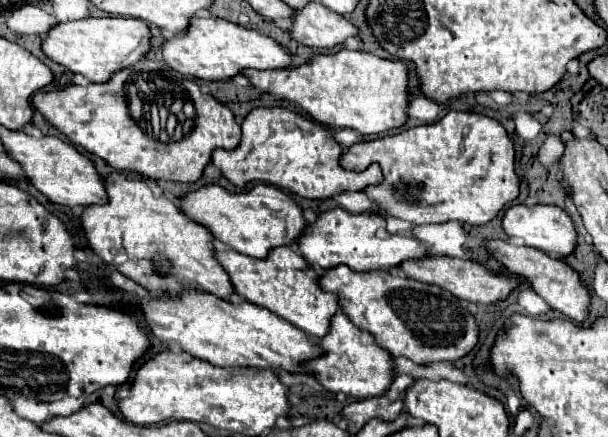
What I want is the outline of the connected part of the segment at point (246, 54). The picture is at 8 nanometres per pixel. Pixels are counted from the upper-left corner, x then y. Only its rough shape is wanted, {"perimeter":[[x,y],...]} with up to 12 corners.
{"perimeter":[[193,17],[161,45],[183,77],[291,67],[271,37]]}

